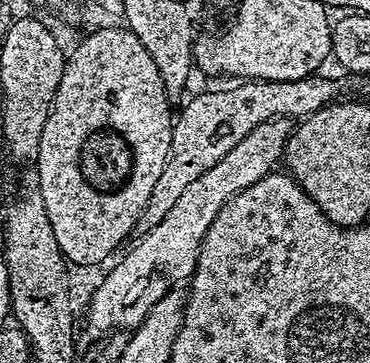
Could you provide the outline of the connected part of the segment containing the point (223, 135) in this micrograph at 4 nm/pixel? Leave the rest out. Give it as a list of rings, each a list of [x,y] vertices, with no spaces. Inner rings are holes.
[[[320,73],[310,74],[307,78],[299,80],[283,80],[282,82],[258,82],[256,80],[241,80],[230,90],[209,90],[206,94],[197,94],[181,111],[176,111],[173,120],[173,131],[171,132],[170,152],[166,163],[163,165],[163,172],[159,175],[159,180],[155,183],[155,188],[151,191],[150,199],[147,200],[146,207],[137,221],[136,233],[138,235],[149,234],[167,212],[171,212],[171,207],[179,200],[179,195],[189,187],[203,172],[208,172],[231,152],[231,148],[251,132],[251,128],[257,128],[259,124],[270,122],[275,118],[287,118],[290,120],[300,120],[314,114],[324,106],[330,106],[332,102],[338,101],[342,97],[341,86],[333,78],[321,78]]]

